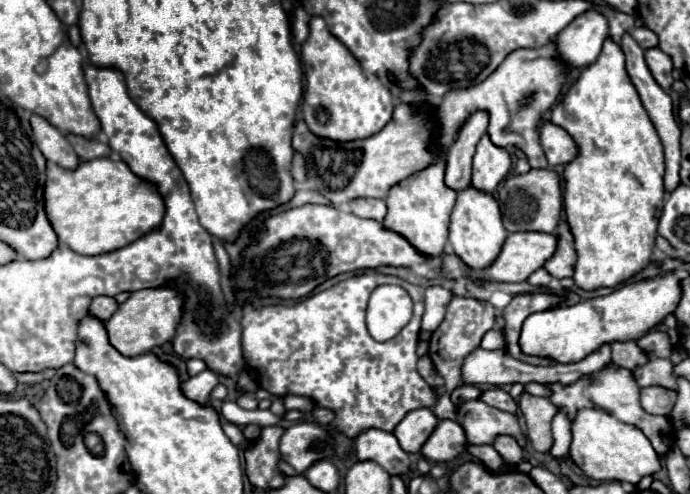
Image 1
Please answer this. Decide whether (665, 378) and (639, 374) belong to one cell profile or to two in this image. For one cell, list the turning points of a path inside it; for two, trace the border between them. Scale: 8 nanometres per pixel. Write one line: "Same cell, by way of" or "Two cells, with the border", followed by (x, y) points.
Same cell, by way of (651, 374)

